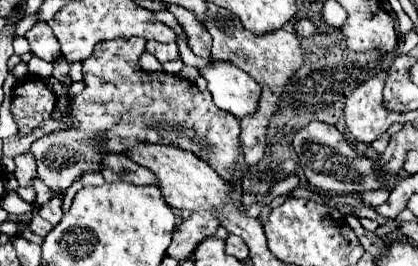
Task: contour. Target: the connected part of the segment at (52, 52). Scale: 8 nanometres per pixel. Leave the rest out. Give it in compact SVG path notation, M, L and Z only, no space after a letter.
M45 21L35 23L27 33L25 33L31 51L43 59L43 61L53 61L59 55L59 43L51 31L51 27Z

